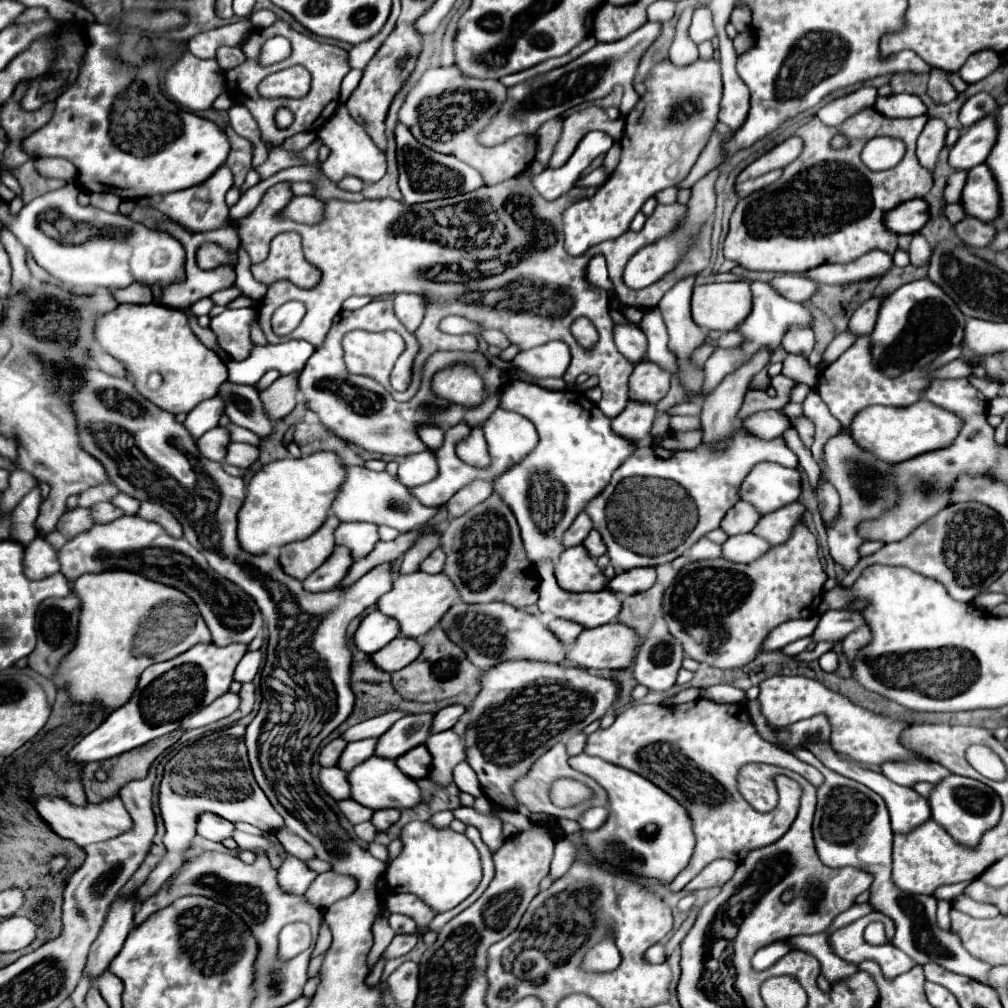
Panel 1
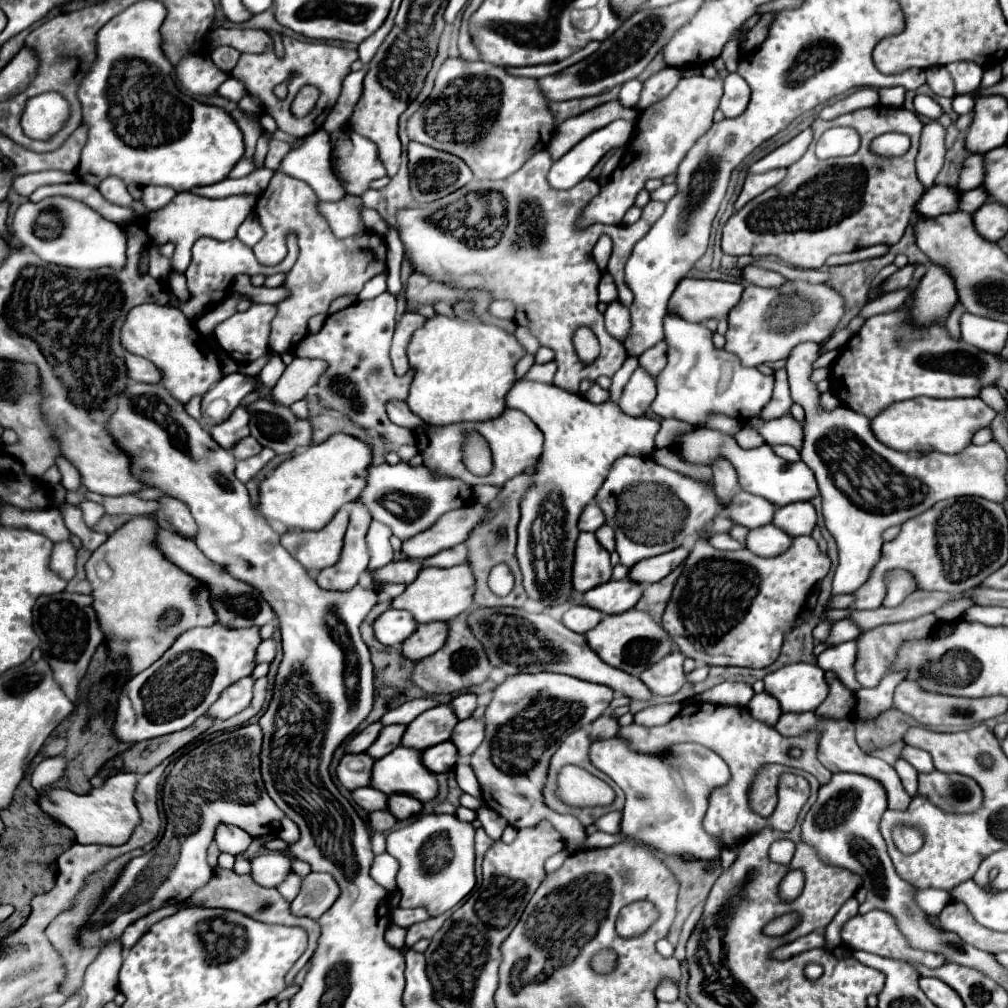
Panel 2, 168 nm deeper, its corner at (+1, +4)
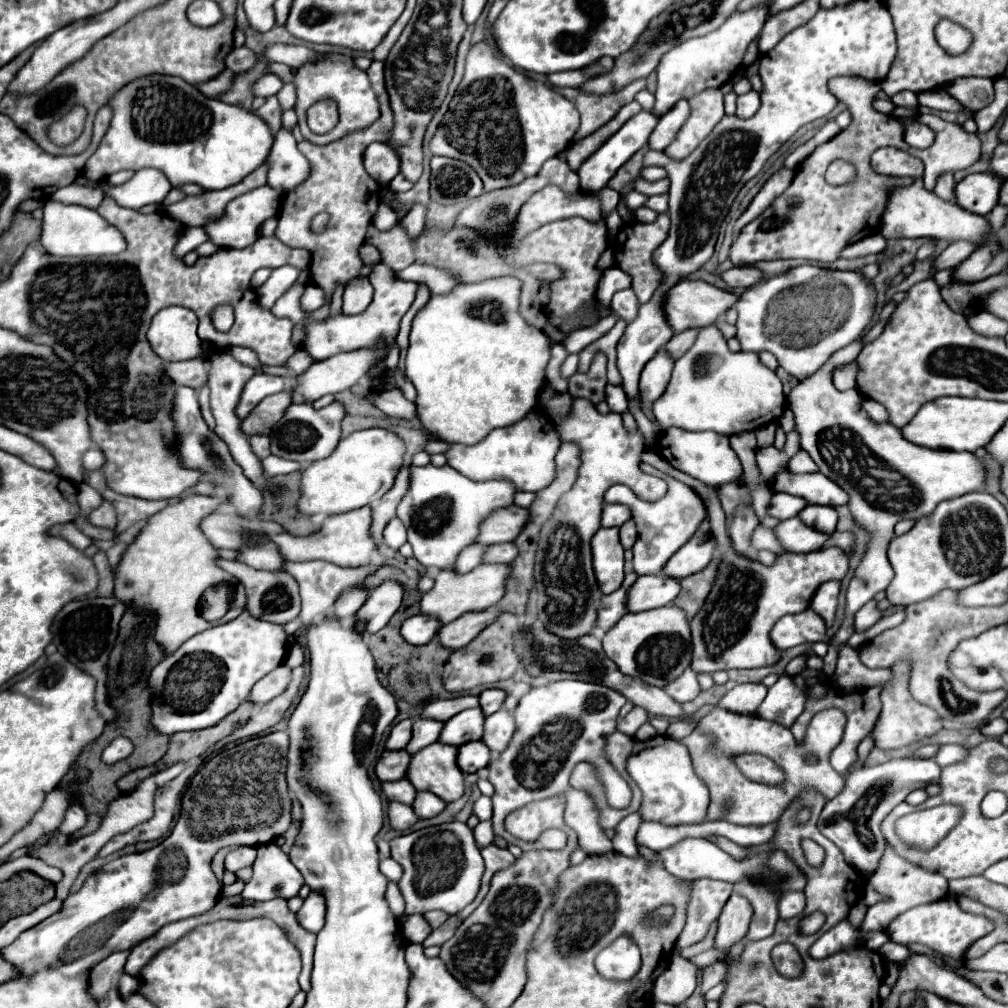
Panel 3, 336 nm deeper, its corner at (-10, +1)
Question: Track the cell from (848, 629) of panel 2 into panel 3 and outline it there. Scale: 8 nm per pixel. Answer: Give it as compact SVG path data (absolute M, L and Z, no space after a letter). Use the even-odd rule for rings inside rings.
M870 600L868 604L864 604L864 608L856 612L856 630L866 630L874 626L880 618L882 618L882 610L878 610L878 602Z

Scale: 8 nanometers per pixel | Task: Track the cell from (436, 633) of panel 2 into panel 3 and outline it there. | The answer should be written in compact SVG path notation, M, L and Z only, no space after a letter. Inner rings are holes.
M490 608L490 610L482 610L482 612L466 612L458 620L454 620L450 624L444 624L440 628L440 632L438 632L438 638L450 650L464 648L486 626L490 626L492 622L496 622L498 616L500 616L500 610L498 608Z

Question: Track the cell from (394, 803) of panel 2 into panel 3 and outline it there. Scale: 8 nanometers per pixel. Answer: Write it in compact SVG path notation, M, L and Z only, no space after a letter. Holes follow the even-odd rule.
M418 792L412 808L418 814L418 818L434 818L446 808L446 802L434 796L432 792Z

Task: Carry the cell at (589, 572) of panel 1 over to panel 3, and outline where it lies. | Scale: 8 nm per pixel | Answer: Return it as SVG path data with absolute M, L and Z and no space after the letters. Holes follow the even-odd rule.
M600 528L592 538L592 558L594 558L594 572L604 594L612 594L620 588L624 580L624 548L620 544L620 528Z

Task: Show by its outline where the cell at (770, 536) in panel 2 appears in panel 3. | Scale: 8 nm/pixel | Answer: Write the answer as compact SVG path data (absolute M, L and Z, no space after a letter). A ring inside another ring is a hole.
M788 518L780 522L774 530L786 552L814 552L820 550L830 538L826 532L804 524L800 518Z

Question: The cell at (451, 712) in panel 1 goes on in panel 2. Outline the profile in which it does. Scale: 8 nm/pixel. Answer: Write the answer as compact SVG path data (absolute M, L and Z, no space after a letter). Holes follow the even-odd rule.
M465 693L465 695L459 695L459 697L455 697L455 699L451 701L451 707L453 707L453 713L457 715L457 719L467 719L467 717L471 717L471 713L473 713L475 707L477 707L475 699L477 699L475 695Z

